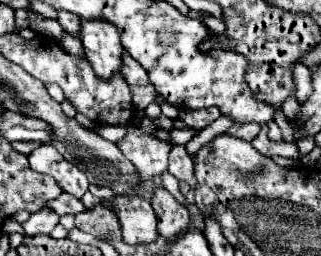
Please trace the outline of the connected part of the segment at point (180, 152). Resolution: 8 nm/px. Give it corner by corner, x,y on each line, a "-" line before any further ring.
172,144
168,172
170,172
176,180
188,182
192,189
196,187
197,180
194,176
194,162
192,162
190,154
186,152
186,146
182,146
182,144

